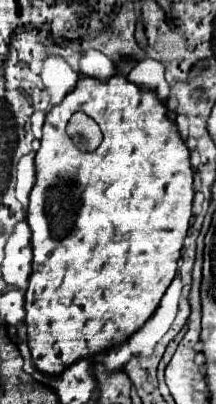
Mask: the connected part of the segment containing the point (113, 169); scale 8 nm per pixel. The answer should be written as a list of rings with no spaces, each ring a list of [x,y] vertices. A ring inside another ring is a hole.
[[[123,59],[117,65],[117,73],[109,77],[107,81],[99,81],[89,75],[81,75],[75,89],[65,95],[65,99],[59,105],[53,105],[53,109],[45,117],[43,125],[43,137],[41,137],[41,147],[35,153],[35,167],[37,167],[37,177],[35,177],[35,187],[31,189],[31,203],[27,209],[27,221],[31,227],[31,247],[33,247],[33,271],[29,279],[29,287],[25,293],[25,309],[27,309],[27,343],[31,349],[31,357],[35,367],[45,373],[45,375],[59,375],[65,367],[75,363],[77,359],[93,357],[111,345],[123,343],[127,337],[131,337],[157,309],[163,293],[167,291],[169,283],[173,281],[177,273],[177,259],[181,255],[183,239],[189,231],[191,215],[193,215],[193,167],[191,167],[191,151],[187,143],[183,141],[179,127],[175,121],[169,119],[169,109],[167,105],[157,97],[157,91],[153,89],[139,89],[135,83],[127,79],[127,73],[137,65],[133,59]],[[75,111],[85,111],[91,115],[97,125],[103,131],[103,141],[95,151],[83,151],[81,149],[81,135],[69,135],[67,133],[67,121]]]

